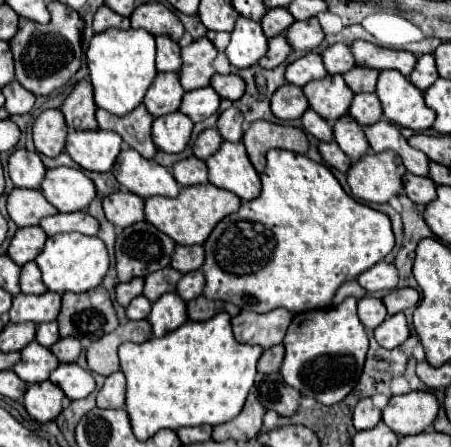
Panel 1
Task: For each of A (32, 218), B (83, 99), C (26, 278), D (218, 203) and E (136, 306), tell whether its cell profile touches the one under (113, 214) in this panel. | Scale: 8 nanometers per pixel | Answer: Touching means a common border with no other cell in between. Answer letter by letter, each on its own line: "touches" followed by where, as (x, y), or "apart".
A: apart
B: apart
C: apart
D: touches (143, 209)
E: apart

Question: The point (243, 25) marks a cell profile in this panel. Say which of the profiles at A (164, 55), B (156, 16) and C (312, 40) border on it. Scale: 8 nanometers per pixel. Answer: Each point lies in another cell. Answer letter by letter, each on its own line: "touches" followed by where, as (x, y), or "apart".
A: apart
B: apart
C: apart

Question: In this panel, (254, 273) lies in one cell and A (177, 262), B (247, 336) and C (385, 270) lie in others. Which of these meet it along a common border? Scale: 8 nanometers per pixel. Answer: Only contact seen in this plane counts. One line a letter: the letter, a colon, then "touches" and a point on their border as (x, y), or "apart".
A: touches (204, 256)
B: touches (268, 311)
C: touches (368, 269)

